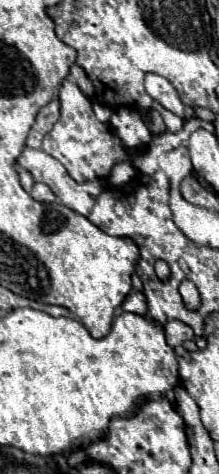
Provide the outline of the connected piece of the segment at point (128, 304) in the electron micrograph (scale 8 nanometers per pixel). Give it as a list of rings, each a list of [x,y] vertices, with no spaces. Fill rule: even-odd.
[[[131,292],[125,302],[123,302],[123,310],[125,312],[135,312],[145,316],[147,314],[147,304],[145,304],[145,296],[141,292]]]

